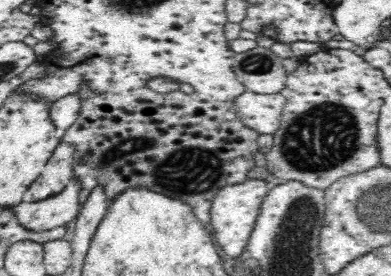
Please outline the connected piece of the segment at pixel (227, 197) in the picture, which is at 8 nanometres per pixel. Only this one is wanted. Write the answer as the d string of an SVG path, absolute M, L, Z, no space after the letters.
M249 178L240 184L224 186L214 196L211 204L210 224L214 230L216 244L231 258L238 260L238 257L245 251L245 246L248 244L260 213L262 201L270 187L270 184L262 179Z

